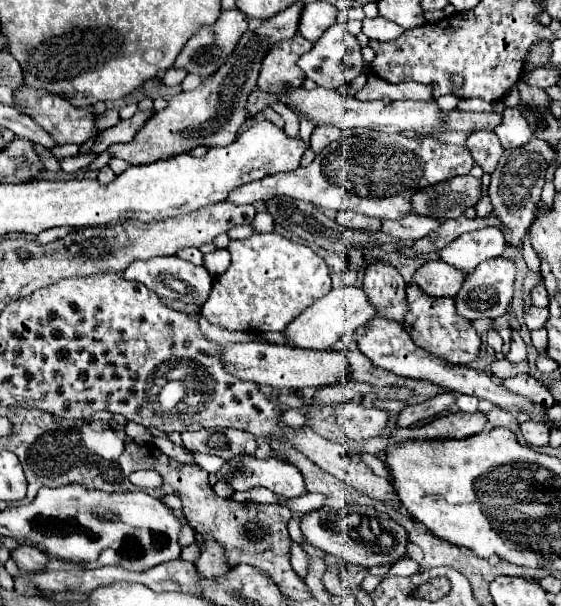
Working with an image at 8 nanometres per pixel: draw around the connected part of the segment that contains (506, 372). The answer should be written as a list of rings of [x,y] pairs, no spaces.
[[[501,359],[501,361],[493,361],[491,363],[491,375],[499,381],[505,381],[505,379],[511,379],[515,375],[521,375],[521,373],[527,373],[529,375],[529,365],[527,361],[523,363],[509,363],[507,359]]]

